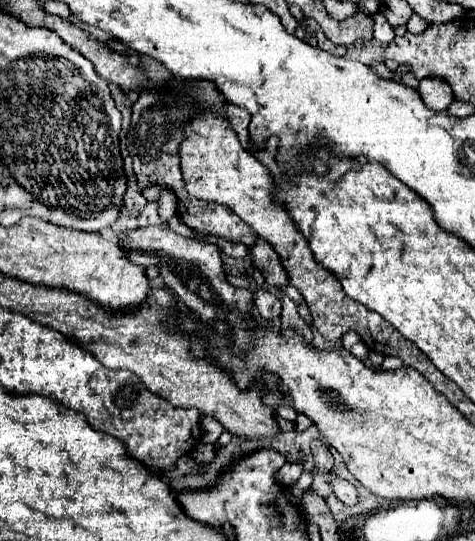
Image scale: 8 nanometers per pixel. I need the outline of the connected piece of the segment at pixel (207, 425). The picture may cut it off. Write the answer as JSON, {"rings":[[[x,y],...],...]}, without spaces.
{"rings":[[[202,415],[200,423],[202,423],[202,429],[204,429],[202,441],[204,443],[216,443],[218,437],[220,437],[220,433],[224,431],[224,427],[214,417],[210,417],[210,415]]]}

